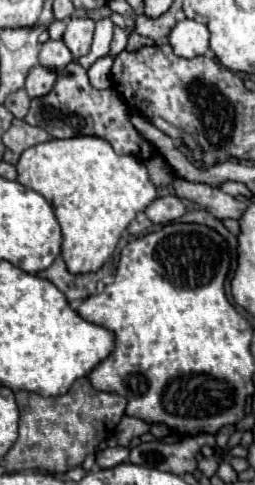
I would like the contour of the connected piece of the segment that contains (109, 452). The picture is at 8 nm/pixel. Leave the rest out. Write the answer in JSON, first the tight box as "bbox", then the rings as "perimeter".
{"bbox":[97,446,129,468],"perimeter":[[[115,446],[115,448],[107,448],[97,452],[97,464],[101,468],[113,468],[117,464],[123,464],[129,460],[129,448],[125,446]]]}

